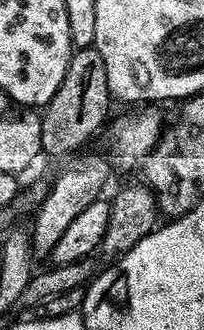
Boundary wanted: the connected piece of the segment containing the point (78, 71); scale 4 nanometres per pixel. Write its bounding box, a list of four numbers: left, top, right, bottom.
[41,48,113,157]

